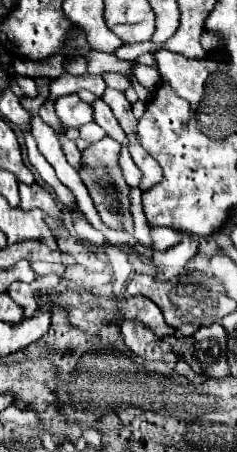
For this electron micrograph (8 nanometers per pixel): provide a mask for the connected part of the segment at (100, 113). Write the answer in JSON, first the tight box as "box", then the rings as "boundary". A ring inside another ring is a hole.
{"box":[91,98,127,146],"boundary":[[[97,98],[97,102],[91,104],[91,106],[93,106],[93,110],[95,110],[95,122],[97,122],[113,140],[117,140],[121,146],[127,146],[127,136],[123,134],[123,128],[119,126],[119,122],[117,122],[117,118],[113,116],[111,108],[109,108],[101,98]]]}

